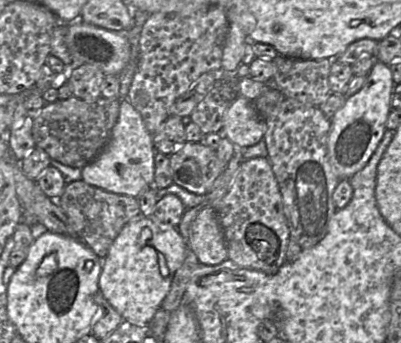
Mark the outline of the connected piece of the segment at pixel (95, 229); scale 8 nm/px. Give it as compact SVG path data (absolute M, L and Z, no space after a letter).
M84 181L67 184L59 198L51 198L68 217L75 236L86 244L100 259L104 259L123 227L141 214L135 197L119 195L91 186Z

